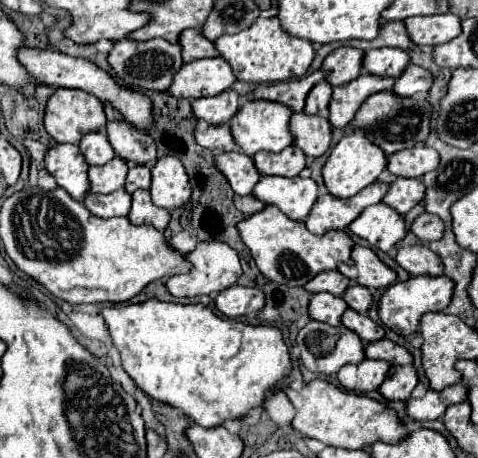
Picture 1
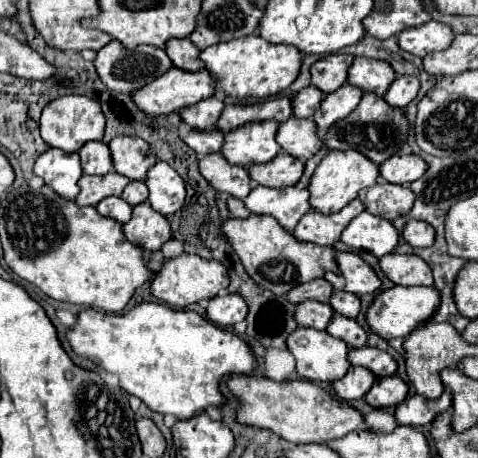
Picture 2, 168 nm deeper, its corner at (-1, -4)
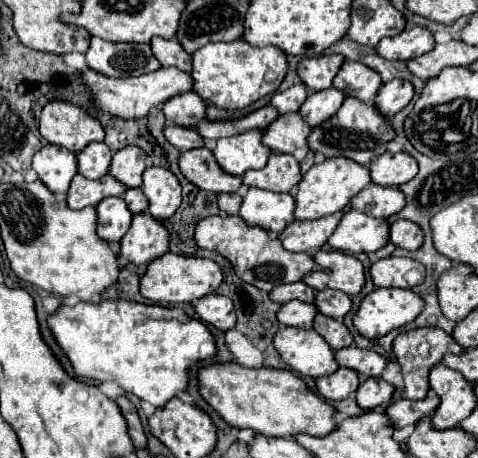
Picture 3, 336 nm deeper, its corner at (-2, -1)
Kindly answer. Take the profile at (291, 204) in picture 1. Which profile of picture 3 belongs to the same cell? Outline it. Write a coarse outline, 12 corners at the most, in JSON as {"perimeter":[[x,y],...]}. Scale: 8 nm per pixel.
{"perimeter":[[249,188],[239,216],[249,226],[283,232],[295,200]]}

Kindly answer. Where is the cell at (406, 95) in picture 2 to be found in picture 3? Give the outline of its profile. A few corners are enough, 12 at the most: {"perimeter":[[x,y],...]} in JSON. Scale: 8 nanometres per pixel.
{"perimeter":[[407,80],[383,84],[373,100],[375,108],[391,118],[413,98]]}

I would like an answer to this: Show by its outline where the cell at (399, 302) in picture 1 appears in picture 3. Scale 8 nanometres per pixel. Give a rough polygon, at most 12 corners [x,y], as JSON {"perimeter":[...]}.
{"perimeter":[[375,288],[353,326],[377,340],[415,320],[423,300],[409,288]]}

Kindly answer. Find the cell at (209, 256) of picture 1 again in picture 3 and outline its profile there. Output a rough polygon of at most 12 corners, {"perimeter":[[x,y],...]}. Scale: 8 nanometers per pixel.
{"perimeter":[[167,252],[147,266],[141,296],[193,302],[223,280],[213,260]]}

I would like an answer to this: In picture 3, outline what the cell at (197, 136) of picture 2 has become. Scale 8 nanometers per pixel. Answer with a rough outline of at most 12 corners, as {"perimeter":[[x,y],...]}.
{"perimeter":[[165,124],[163,134],[179,150],[205,146],[193,130]]}

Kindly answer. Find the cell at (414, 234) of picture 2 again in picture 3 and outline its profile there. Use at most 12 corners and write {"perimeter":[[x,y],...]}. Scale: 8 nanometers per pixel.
{"perimeter":[[409,220],[391,224],[389,242],[415,250],[421,246],[421,228]]}

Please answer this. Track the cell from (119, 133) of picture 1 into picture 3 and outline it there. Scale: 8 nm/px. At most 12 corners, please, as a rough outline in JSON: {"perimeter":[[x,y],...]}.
{"perimeter":[[127,146],[113,154],[109,172],[127,188],[139,188],[145,152]]}

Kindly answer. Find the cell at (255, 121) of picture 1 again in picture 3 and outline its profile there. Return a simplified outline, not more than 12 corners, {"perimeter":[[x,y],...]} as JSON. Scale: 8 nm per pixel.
{"perimeter":[[261,132],[219,138],[213,156],[223,172],[243,176],[267,164]]}

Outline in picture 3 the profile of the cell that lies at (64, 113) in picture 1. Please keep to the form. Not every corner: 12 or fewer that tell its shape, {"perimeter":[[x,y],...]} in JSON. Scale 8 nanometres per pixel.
{"perimeter":[[63,100],[43,108],[49,144],[79,154],[105,136],[95,118]]}

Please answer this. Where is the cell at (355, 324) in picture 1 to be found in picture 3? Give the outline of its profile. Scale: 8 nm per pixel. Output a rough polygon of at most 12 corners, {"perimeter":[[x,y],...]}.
{"perimeter":[[315,316],[313,330],[331,350],[353,344],[353,336],[339,320]]}

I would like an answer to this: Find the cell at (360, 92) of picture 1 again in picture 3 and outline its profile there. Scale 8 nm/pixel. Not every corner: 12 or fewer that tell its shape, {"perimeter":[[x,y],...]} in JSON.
{"perimeter":[[337,88],[309,92],[299,114],[319,126],[345,96]]}

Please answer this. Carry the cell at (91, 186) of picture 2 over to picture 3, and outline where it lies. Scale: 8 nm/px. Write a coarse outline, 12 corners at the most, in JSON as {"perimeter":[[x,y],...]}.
{"perimeter":[[111,174],[99,180],[73,176],[67,204],[73,210],[121,196],[125,186]]}

